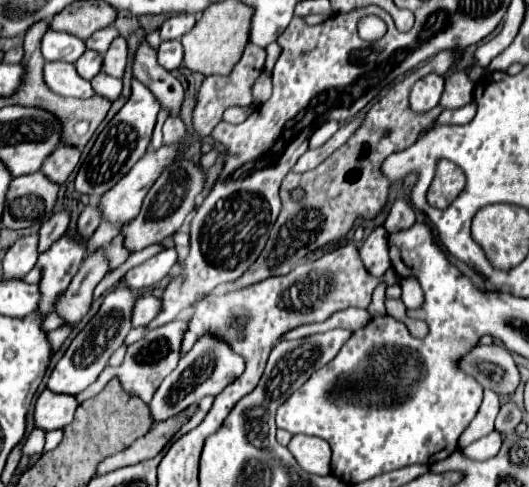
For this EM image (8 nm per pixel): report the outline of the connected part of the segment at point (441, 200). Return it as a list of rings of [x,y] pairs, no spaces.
[[[441,161],[435,181],[427,191],[427,201],[437,209],[445,209],[461,193],[463,185],[465,185],[463,171],[449,161]]]

